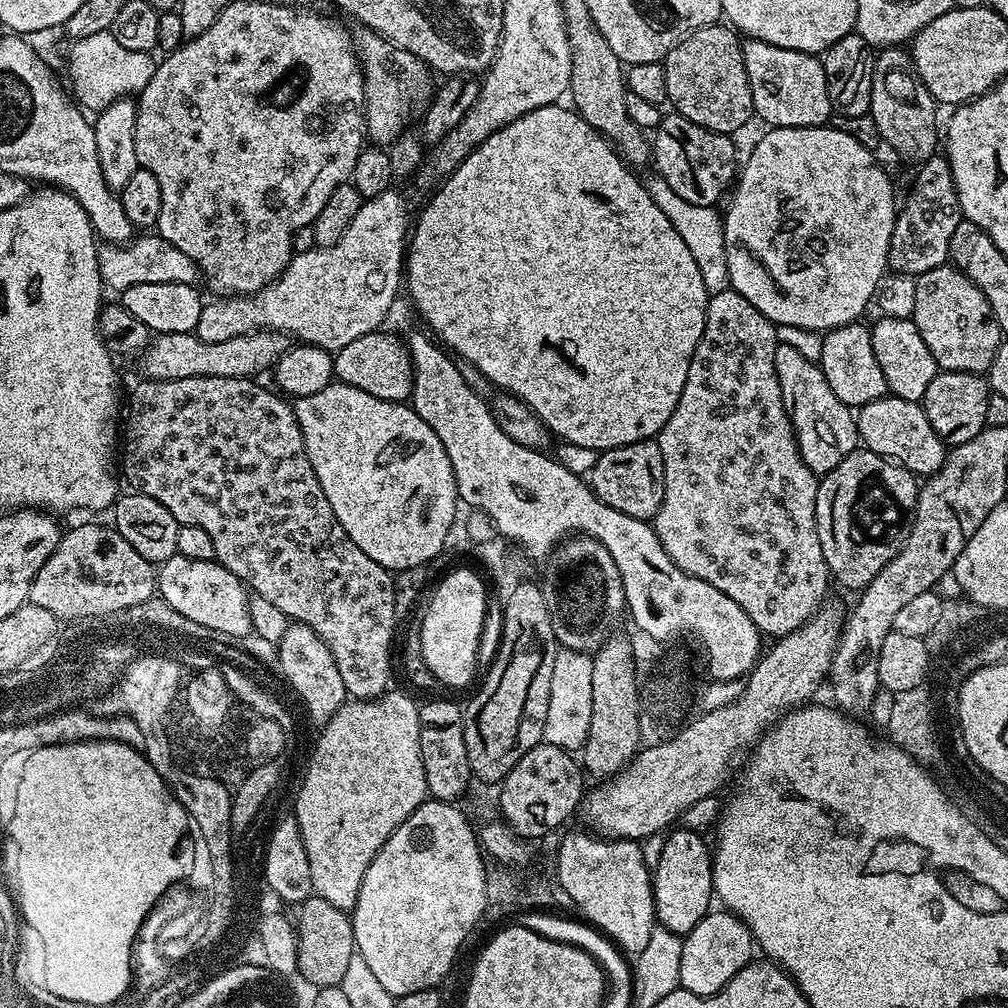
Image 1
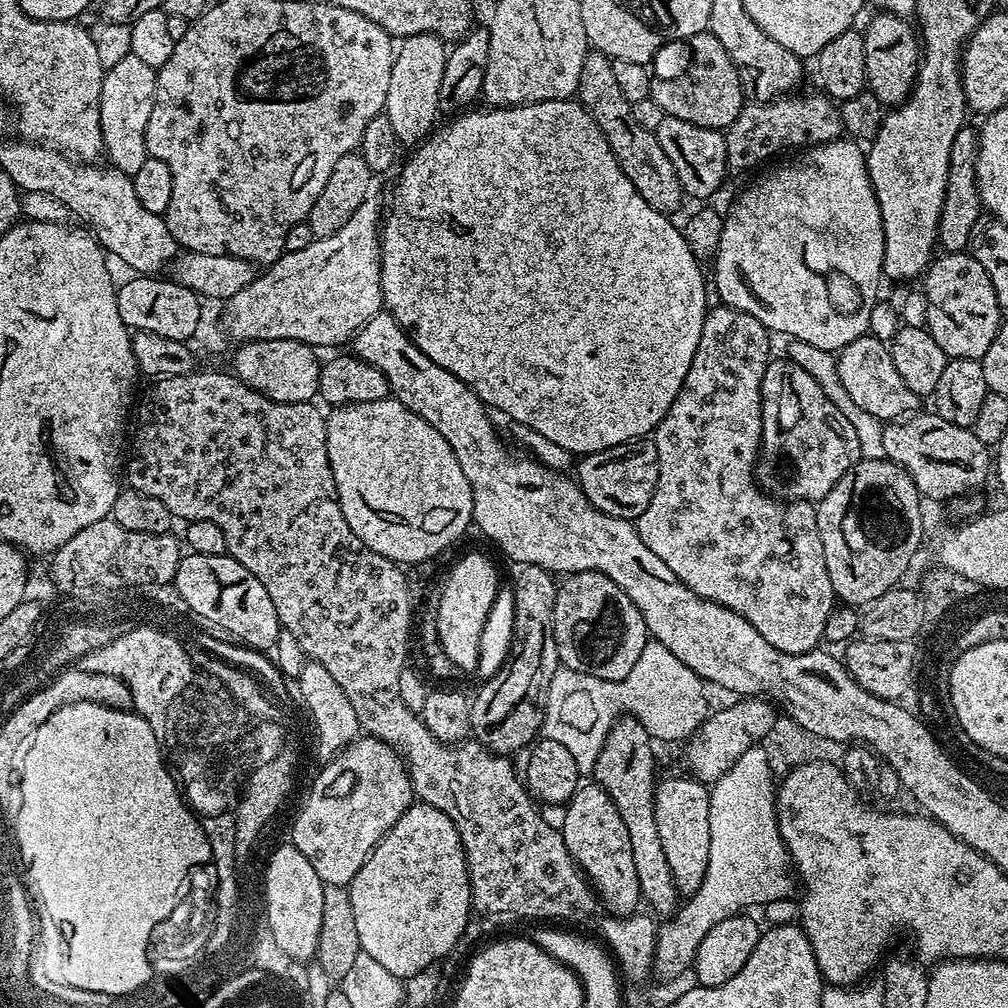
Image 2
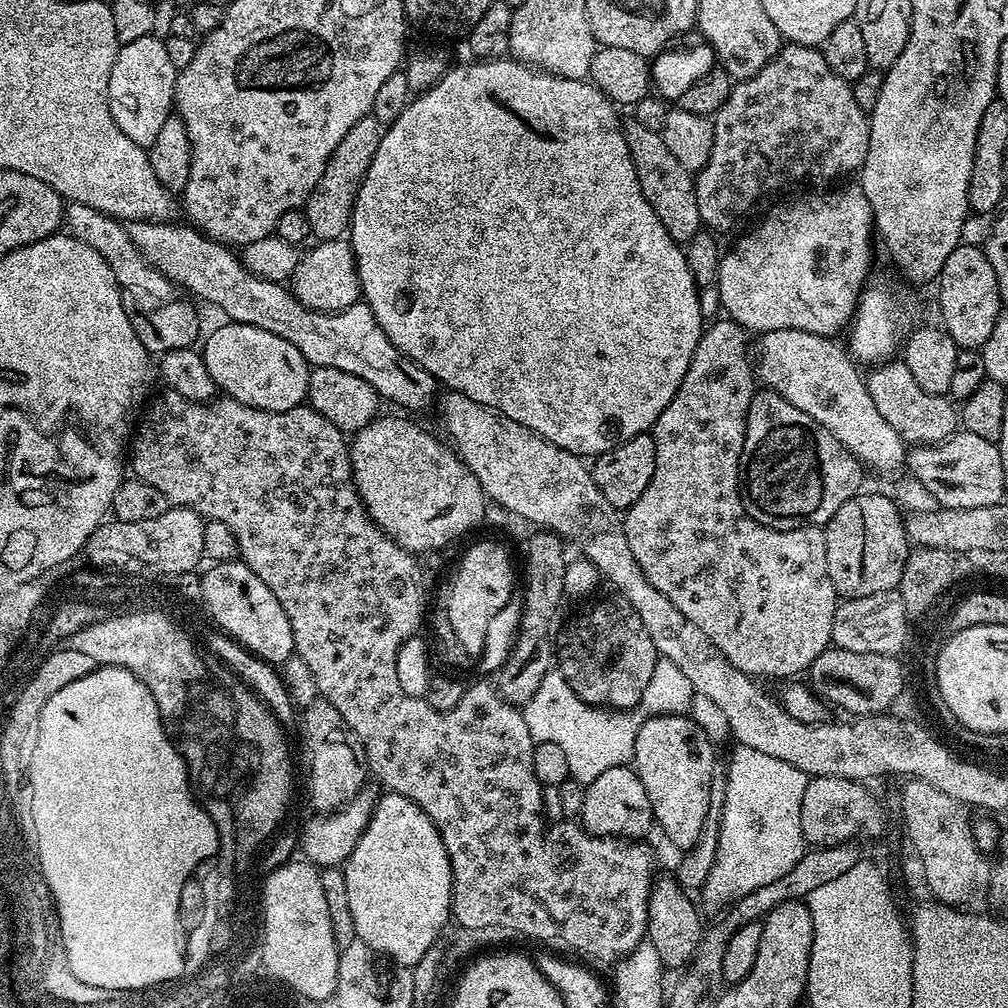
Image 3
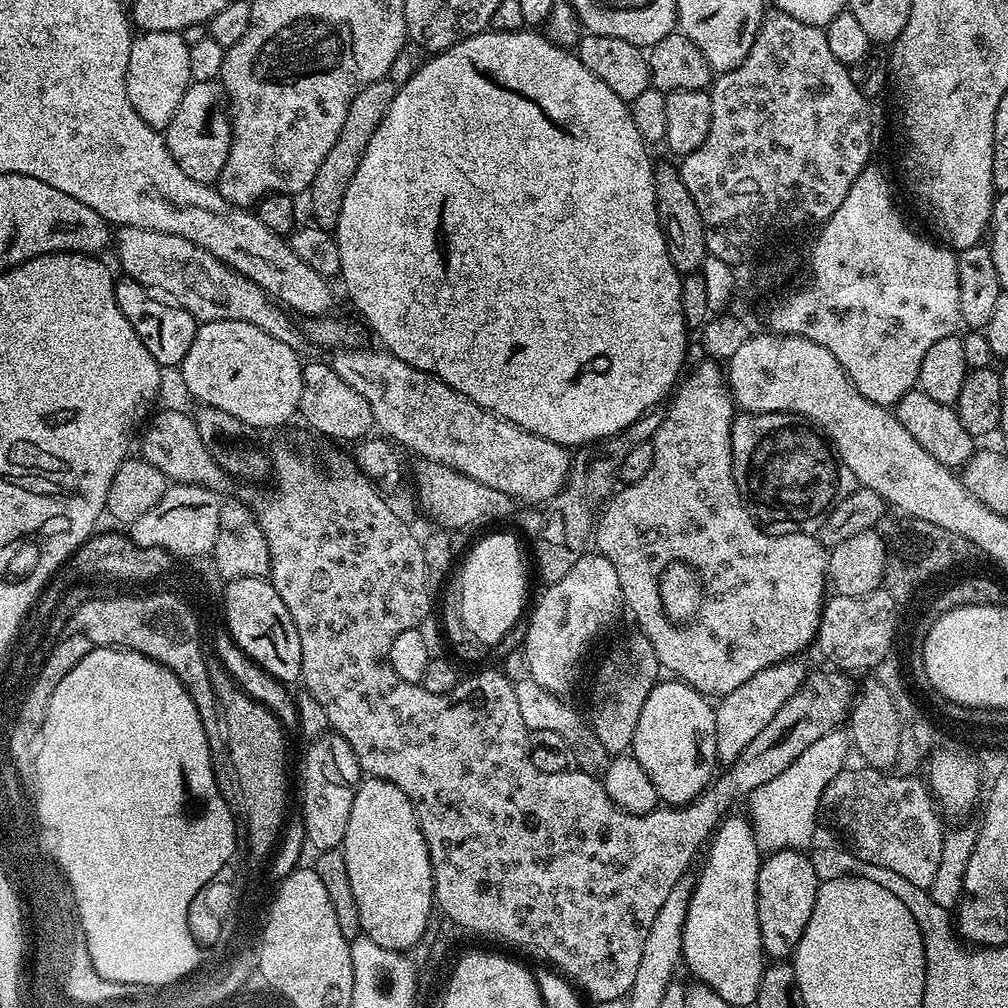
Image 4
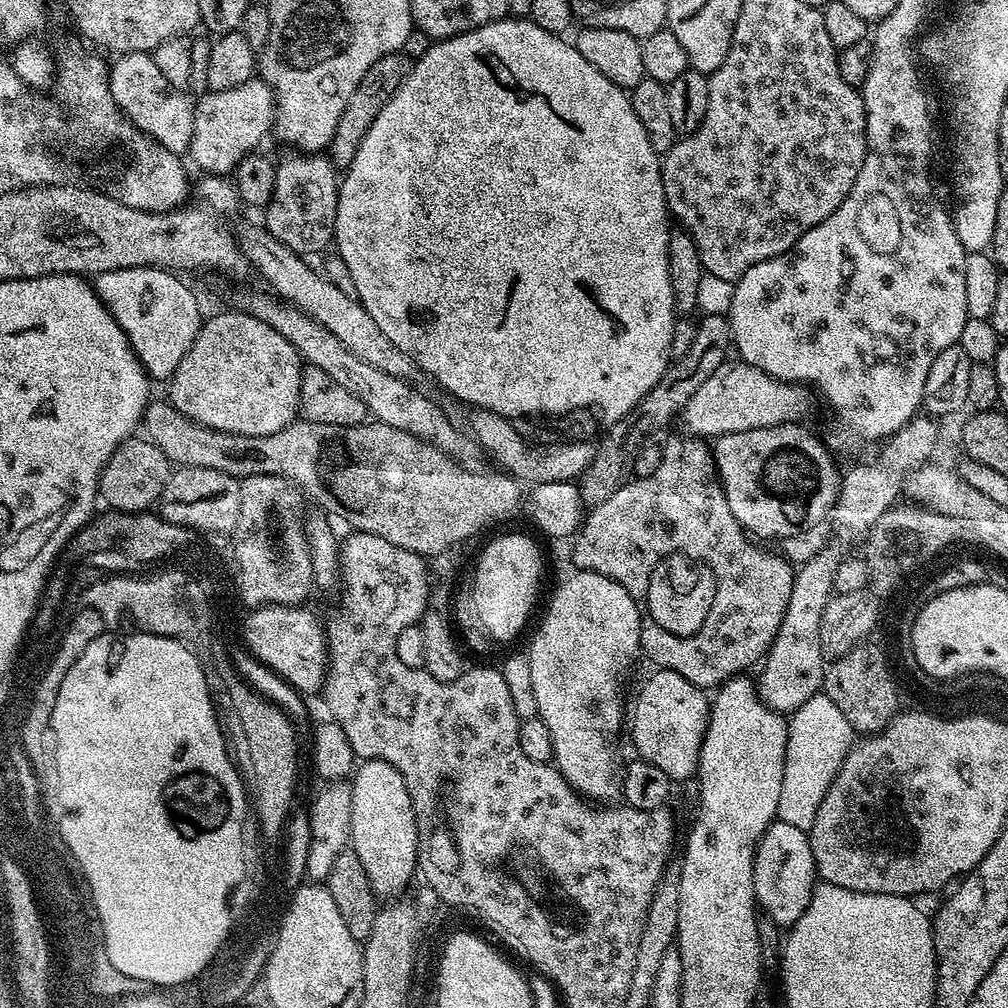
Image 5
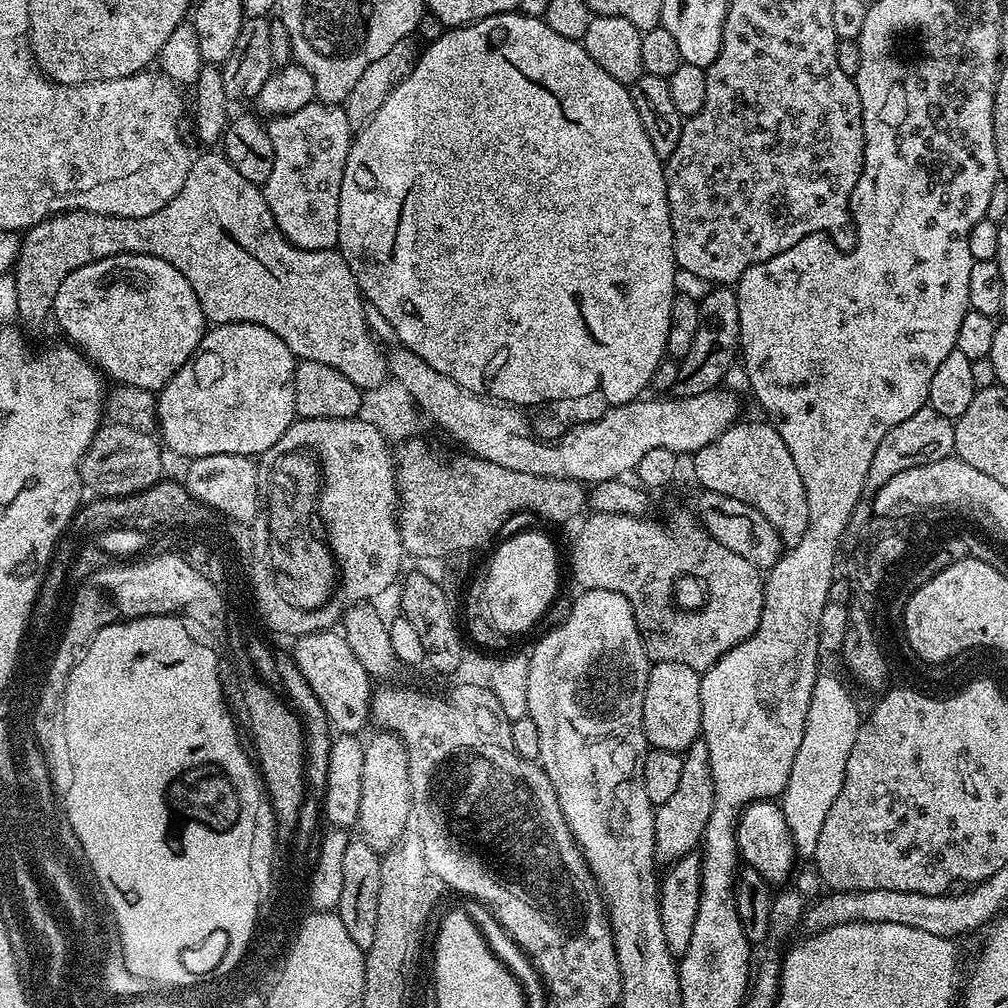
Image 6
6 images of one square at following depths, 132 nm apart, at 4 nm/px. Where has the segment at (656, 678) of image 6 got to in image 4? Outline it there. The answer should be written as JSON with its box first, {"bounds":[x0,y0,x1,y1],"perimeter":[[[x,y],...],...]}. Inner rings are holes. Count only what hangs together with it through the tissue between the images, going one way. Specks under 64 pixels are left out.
{"bounds":[630,678,718,806],"perimeter":[[[675,678],[661,679],[650,690],[650,698],[646,698],[646,703],[642,705],[642,714],[638,714],[638,726],[634,730],[634,738],[632,739],[630,754],[634,759],[636,759],[638,766],[642,766],[642,770],[646,770],[646,774],[649,776],[650,782],[654,782],[654,790],[658,790],[661,801],[663,801],[665,805],[679,806],[681,804],[688,804],[694,798],[701,796],[704,789],[707,788],[714,779],[714,771],[712,772],[712,767],[717,767],[718,764],[716,758],[716,710],[710,703],[709,697],[703,696],[697,688],[691,688],[691,686],[684,683],[683,680]]]}

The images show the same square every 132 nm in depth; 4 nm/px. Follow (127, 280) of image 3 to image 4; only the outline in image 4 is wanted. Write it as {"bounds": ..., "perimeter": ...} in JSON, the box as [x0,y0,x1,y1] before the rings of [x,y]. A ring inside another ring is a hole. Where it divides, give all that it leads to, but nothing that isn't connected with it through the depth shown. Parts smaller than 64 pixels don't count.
{"bounds":[114,226,306,354],"perimeter":[[[123,226],[115,229],[114,248],[115,244],[120,268],[124,271],[121,273],[127,279],[138,282],[154,299],[162,301],[166,306],[186,310],[198,322],[250,322],[250,326],[266,330],[270,338],[278,338],[278,342],[286,342],[286,346],[298,354],[303,353],[306,337],[298,324],[288,317],[291,315],[257,284],[250,282],[250,278],[229,268],[214,258],[214,254],[202,250],[202,246],[178,234],[162,234],[154,230]]]}

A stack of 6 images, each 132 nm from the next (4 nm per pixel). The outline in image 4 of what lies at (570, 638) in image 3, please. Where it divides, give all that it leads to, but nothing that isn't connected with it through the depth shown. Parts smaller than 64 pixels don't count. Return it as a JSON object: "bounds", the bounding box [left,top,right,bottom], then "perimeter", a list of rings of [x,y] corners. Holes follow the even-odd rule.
{"bounds":[590,634,662,757],"perimeter":[[[643,634],[635,635],[618,641],[605,654],[592,680],[590,732],[595,743],[600,743],[608,751],[609,757],[623,756],[631,749],[634,730],[638,726],[638,714],[642,714],[642,705],[646,703],[646,698],[650,698],[650,690],[662,676],[652,641]]]}

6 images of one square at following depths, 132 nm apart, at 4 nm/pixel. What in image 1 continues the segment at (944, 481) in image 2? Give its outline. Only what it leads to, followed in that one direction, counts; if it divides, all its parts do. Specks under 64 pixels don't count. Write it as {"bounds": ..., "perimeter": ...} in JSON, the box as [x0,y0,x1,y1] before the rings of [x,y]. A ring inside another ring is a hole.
{"bounds":[856,396,947,476],"perimeter":[[[887,396],[866,403],[856,412],[856,431],[861,445],[869,452],[887,456],[918,476],[929,476],[944,464],[947,445],[930,426],[923,407],[917,402]]]}

